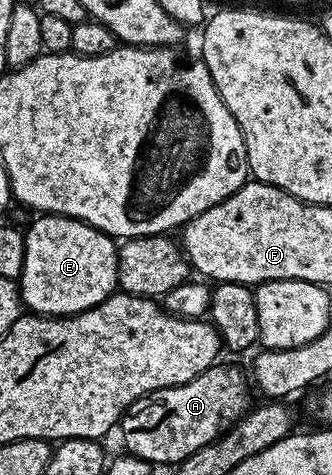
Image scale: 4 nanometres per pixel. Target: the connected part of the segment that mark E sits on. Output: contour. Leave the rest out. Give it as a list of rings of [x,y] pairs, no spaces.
[[[42,214],[30,227],[25,227],[24,237],[26,240],[26,247],[24,248],[24,268],[22,269],[22,277],[20,279],[20,293],[21,305],[27,311],[33,312],[38,316],[69,316],[71,314],[79,314],[88,308],[98,306],[109,298],[111,294],[115,293],[118,285],[118,246],[115,239],[111,238],[109,234],[104,231],[96,229],[94,226],[89,226],[86,222],[81,222],[75,218],[66,218],[63,214]]]

